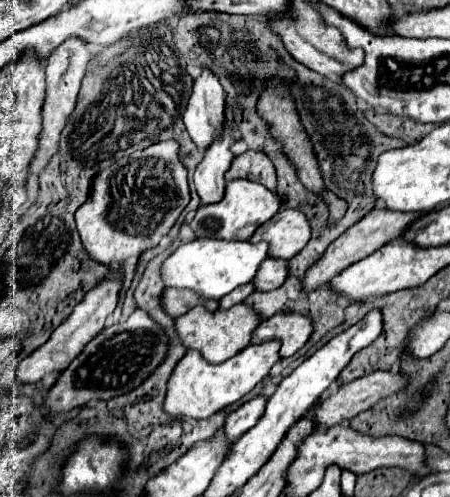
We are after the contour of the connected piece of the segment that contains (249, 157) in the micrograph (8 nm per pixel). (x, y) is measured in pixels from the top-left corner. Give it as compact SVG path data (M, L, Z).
M247 150L245 154L235 156L227 174L225 174L225 178L227 180L247 178L247 180L253 180L253 182L259 182L259 184L267 186L273 192L275 192L275 186L277 186L273 162L267 158L267 154L255 152L255 150Z

